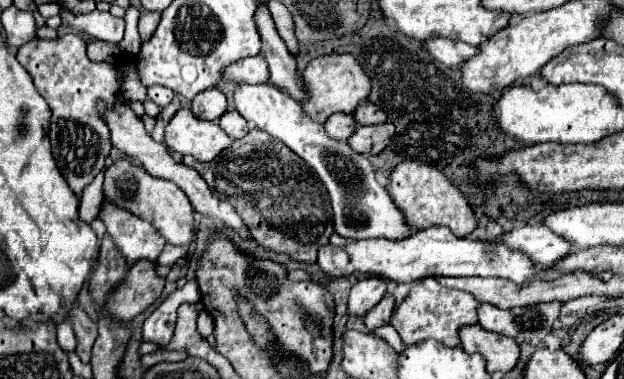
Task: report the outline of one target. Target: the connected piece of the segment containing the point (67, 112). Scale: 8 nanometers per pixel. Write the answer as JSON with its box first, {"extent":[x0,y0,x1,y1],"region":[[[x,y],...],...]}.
{"extent":[18,33,122,195],"region":[[[68,33],[62,35],[54,41],[44,41],[44,39],[32,39],[26,45],[22,45],[18,49],[18,61],[22,63],[22,67],[30,73],[36,91],[46,99],[50,111],[52,111],[52,123],[50,123],[50,145],[52,145],[52,155],[54,161],[60,169],[60,173],[64,175],[68,187],[80,195],[84,191],[86,185],[90,185],[94,181],[94,177],[104,169],[106,165],[106,157],[110,155],[112,143],[110,143],[110,131],[104,123],[104,119],[100,119],[100,113],[96,111],[96,99],[104,99],[106,103],[114,101],[114,95],[120,91],[120,83],[122,83],[122,73],[118,67],[112,67],[108,63],[94,63],[86,57],[86,43],[80,39],[80,35],[76,33]]]}

